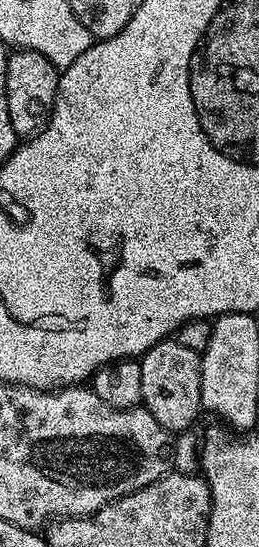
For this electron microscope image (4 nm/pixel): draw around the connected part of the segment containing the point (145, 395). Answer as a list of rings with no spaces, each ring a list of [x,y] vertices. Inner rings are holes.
[[[174,339],[159,341],[150,351],[139,358],[142,367],[142,405],[158,419],[161,427],[169,434],[176,435],[188,429],[202,413],[202,371],[200,370],[201,354],[182,347]]]

